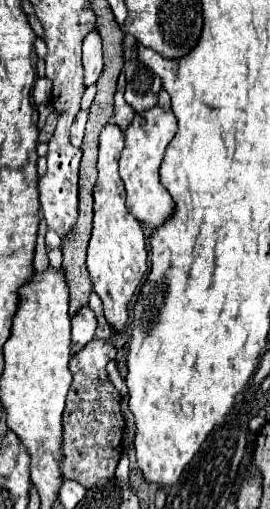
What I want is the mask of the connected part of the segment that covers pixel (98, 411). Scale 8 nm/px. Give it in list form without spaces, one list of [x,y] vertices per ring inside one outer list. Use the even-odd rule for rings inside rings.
[[[91,340],[83,352],[75,354],[69,362],[69,370],[73,374],[73,382],[67,394],[67,406],[63,412],[63,478],[65,480],[75,480],[79,484],[83,484],[85,488],[93,488],[99,480],[107,478],[115,478],[115,468],[119,464],[119,458],[123,454],[123,432],[125,432],[125,420],[121,414],[121,394],[117,392],[117,388],[113,386],[113,382],[107,376],[107,362],[113,360],[117,354],[115,346],[111,342],[103,342],[103,340]]]

